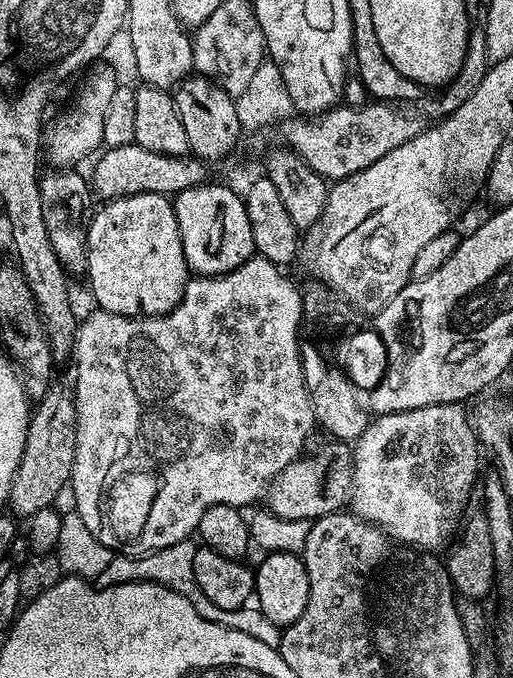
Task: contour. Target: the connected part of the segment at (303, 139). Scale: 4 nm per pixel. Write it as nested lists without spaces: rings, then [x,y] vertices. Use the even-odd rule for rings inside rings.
[[[369,102],[360,108],[337,106],[311,119],[292,118],[282,128],[285,145],[324,180],[345,180],[366,166],[374,166],[378,158],[386,158],[390,150],[424,131],[426,124],[419,115],[407,116],[396,108],[388,102]]]

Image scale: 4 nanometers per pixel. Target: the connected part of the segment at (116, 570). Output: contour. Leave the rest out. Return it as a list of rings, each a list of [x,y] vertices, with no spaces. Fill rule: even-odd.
[[[186,539],[174,546],[166,546],[162,550],[149,552],[142,556],[113,555],[112,561],[99,576],[99,583],[107,586],[109,584],[129,584],[139,580],[150,580],[154,584],[161,584],[178,594],[182,594],[182,598],[186,598],[186,602],[190,602],[190,606],[194,606],[194,610],[202,618],[227,628],[242,630],[242,634],[250,634],[250,638],[258,638],[258,642],[266,642],[266,646],[279,649],[281,625],[270,622],[258,610],[252,609],[251,612],[251,607],[248,606],[235,612],[227,612],[218,606],[214,606],[214,602],[210,602],[210,598],[206,598],[202,594],[202,590],[194,582],[194,554],[197,545],[192,543],[191,539]]]

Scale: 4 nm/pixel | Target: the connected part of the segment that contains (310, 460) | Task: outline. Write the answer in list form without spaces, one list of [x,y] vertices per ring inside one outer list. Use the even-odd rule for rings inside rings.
[[[332,442],[329,448],[313,456],[301,455],[268,485],[267,511],[280,519],[314,521],[341,511],[352,494],[352,448],[344,442]]]

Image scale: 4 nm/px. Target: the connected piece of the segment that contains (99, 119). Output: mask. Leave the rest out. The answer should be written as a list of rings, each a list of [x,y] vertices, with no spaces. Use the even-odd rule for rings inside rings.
[[[107,60],[93,61],[83,73],[83,80],[78,88],[76,100],[69,108],[68,114],[58,119],[54,126],[47,129],[44,136],[46,158],[56,168],[70,168],[74,163],[90,155],[96,148],[103,145],[102,131],[105,112],[114,98],[114,90],[120,83],[115,68]]]

